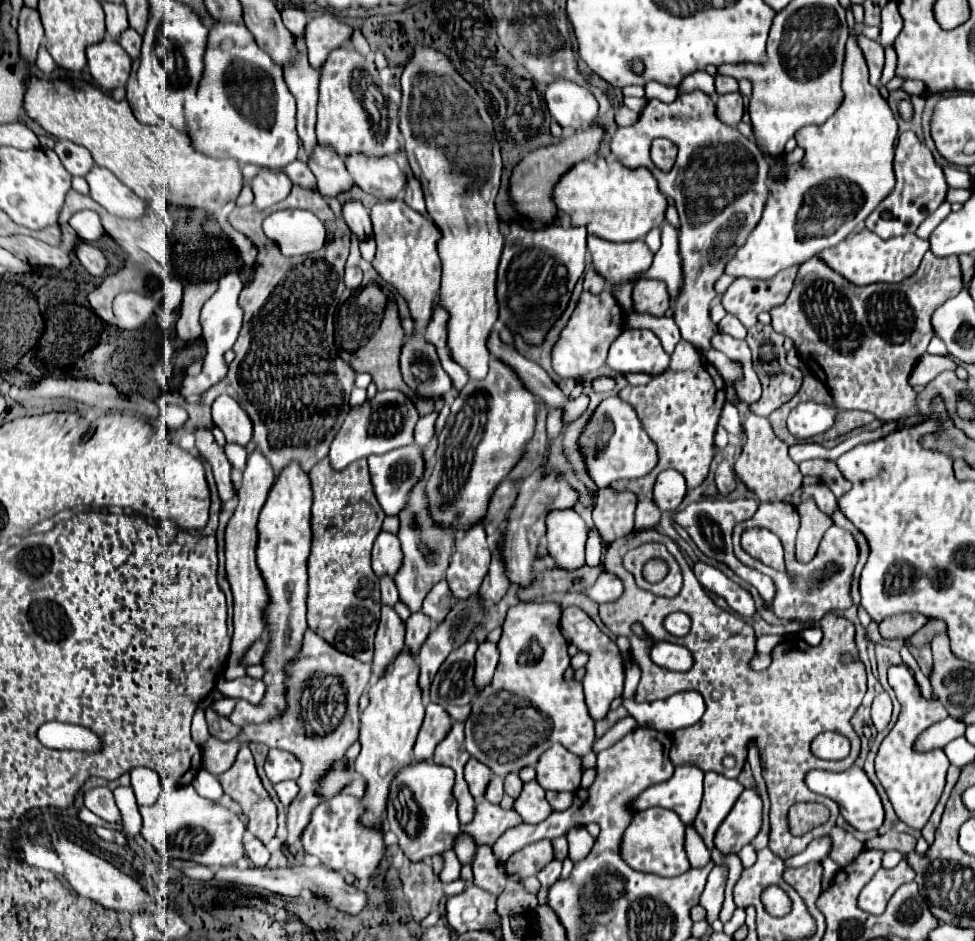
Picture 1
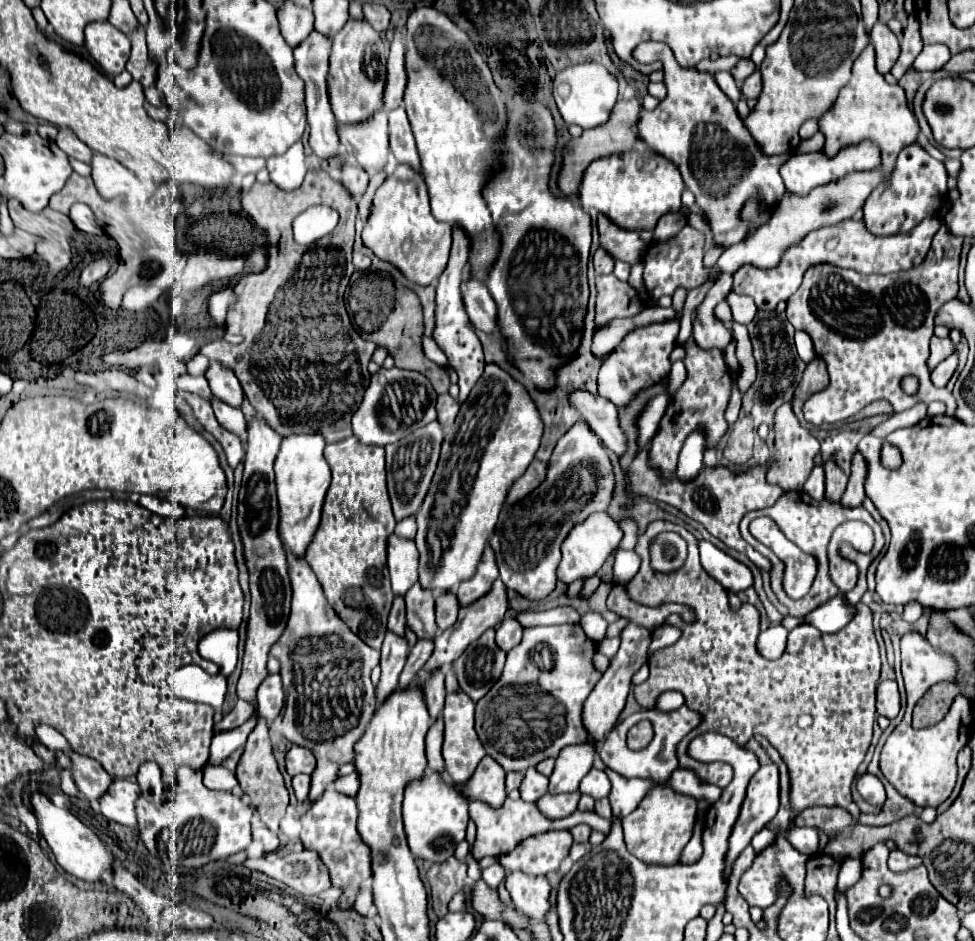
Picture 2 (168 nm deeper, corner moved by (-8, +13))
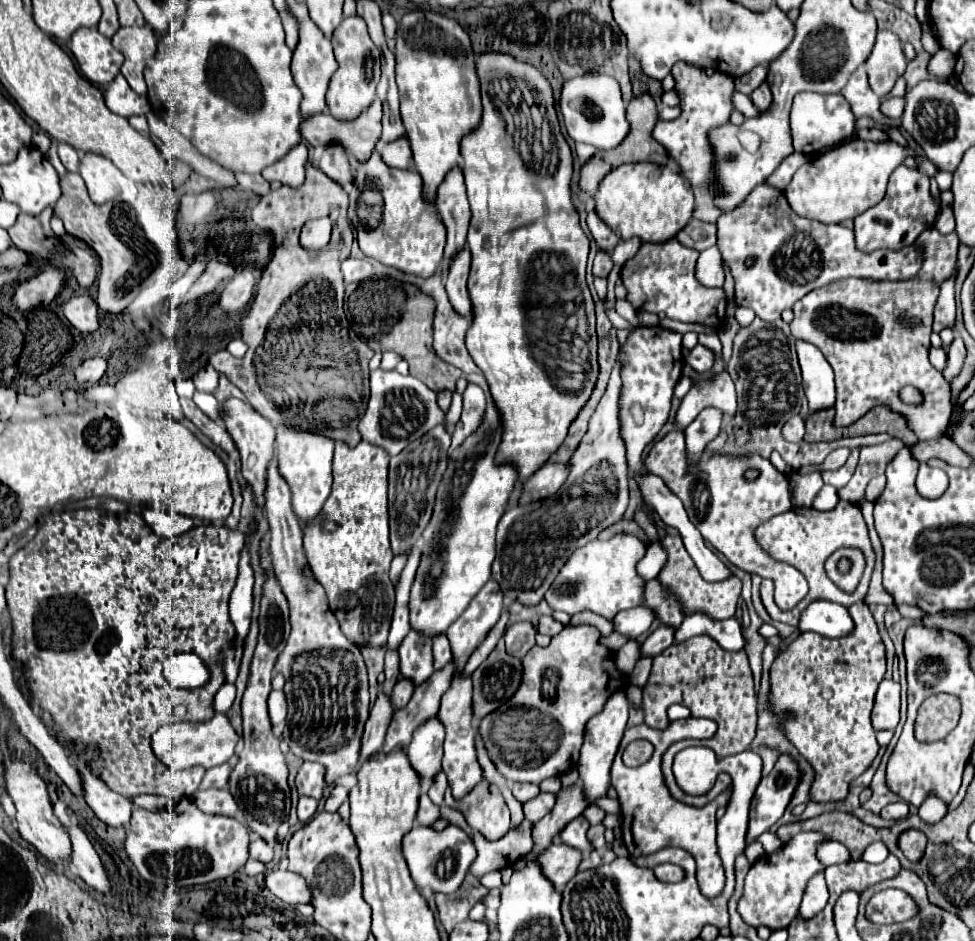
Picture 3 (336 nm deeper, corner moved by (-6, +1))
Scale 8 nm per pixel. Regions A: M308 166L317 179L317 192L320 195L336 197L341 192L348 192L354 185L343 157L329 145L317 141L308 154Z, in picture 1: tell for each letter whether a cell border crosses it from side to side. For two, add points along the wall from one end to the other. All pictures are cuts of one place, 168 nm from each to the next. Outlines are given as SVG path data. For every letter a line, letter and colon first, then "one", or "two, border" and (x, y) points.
A: one

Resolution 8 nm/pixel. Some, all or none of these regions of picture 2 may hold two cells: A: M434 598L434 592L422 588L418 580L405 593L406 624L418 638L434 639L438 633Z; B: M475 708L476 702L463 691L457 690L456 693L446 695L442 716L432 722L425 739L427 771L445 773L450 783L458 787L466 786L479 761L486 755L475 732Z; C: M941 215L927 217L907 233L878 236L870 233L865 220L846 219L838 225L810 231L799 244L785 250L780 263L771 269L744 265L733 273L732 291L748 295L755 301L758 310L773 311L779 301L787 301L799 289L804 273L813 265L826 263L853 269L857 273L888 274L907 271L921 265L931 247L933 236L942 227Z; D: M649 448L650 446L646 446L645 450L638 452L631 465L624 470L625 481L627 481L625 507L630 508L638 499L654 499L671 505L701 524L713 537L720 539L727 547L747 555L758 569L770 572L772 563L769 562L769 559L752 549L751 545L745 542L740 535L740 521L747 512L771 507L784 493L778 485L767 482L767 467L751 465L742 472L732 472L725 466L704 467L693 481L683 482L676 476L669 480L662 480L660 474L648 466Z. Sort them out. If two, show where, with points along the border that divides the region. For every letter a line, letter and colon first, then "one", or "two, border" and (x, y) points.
A: one
B: two, border (442, 716), (443, 739), (441, 743), (441, 756), (445, 772)
C: one
D: one

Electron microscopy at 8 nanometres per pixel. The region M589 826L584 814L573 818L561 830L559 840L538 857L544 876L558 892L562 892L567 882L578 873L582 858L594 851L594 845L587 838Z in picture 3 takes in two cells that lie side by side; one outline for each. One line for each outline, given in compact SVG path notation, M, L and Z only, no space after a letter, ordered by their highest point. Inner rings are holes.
M581 814L581 816L573 818L573 821L564 826L564 829L561 830L559 841L579 849L582 856L586 857L594 851L594 845L587 838L589 826L587 818L585 818L584 814Z
M557 840L549 848L543 850L538 861L547 880L552 882L558 892L562 892L567 882L578 873L582 858L579 849Z

